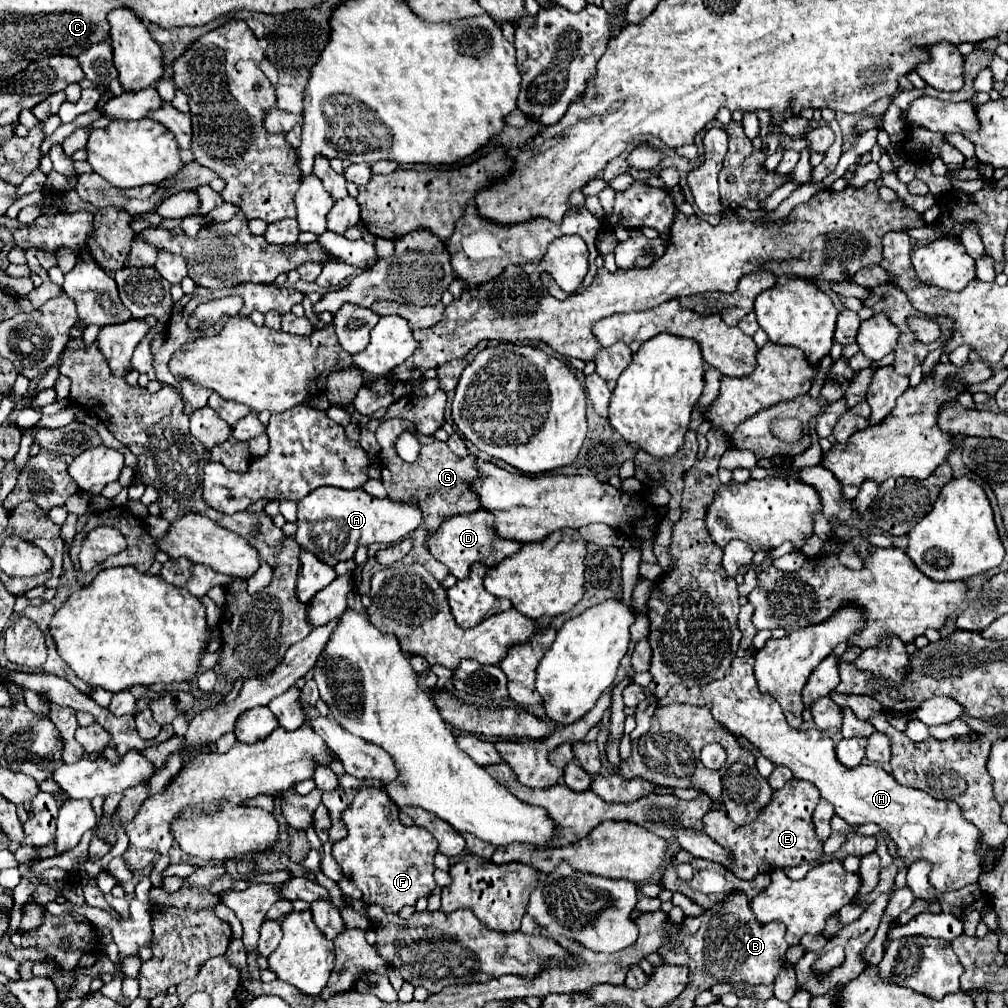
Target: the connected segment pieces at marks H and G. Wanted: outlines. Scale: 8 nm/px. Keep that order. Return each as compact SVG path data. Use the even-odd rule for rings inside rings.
M754 656L734 658L726 678L708 686L674 686L668 692L668 698L658 700L658 704L666 706L682 702L710 708L716 722L726 726L734 736L744 736L770 762L788 766L796 778L812 782L820 790L820 796L826 798L834 806L836 814L848 824L876 822L880 828L884 828L896 842L898 854L906 860L908 866L920 858L930 860L932 872L928 878L940 894L978 882L978 876L984 868L982 858L978 856L978 842L982 832L962 816L962 810L956 802L938 800L912 786L902 786L878 764L860 764L854 770L844 768L836 760L832 738L816 728L796 730L788 726L780 704L770 694L762 694L758 690L752 666Z
M402 418L384 420L376 430L376 438L378 438L378 444L380 444L380 458L382 458L382 484L384 484L386 492L388 492L388 496L396 498L396 500L410 500L410 494L412 494L412 496L416 496L416 502L420 504L422 514L424 514L422 526L410 534L414 546L412 546L412 550L408 554L408 564L410 562L420 562L438 582L442 582L448 576L448 570L440 562L434 562L430 552L424 550L426 548L424 540L428 538L428 534L432 534L450 516L470 514L470 512L476 512L478 508L482 508L480 506L480 496L470 490L470 484L478 476L478 466L476 466L478 458L474 454L468 454L466 458L458 458L456 454L450 452L446 442L438 442L434 436L420 434L414 428L412 422L402 420ZM402 432L414 434L418 438L418 442L420 442L418 460L412 462L412 464L404 462L394 450L394 444L396 444L396 440L398 440L398 436Z

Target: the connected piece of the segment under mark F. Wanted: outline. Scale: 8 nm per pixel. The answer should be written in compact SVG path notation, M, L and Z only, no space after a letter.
M362 788L342 814L342 822L348 830L346 838L332 846L332 856L344 870L344 876L354 880L362 890L362 900L366 904L378 904L392 914L404 906L414 906L418 898L430 896L436 890L432 878L434 854L438 850L436 838L420 826L402 826L398 812L398 806L382 788Z

